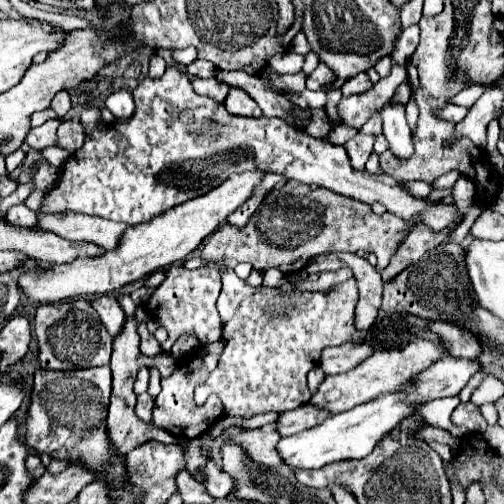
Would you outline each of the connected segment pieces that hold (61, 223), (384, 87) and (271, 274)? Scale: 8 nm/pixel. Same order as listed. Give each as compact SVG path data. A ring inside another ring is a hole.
M59 212L39 214L37 228L53 232L65 240L93 242L105 250L111 250L115 248L115 244L119 244L119 236L127 228L127 224L115 224L103 218L85 216L77 212Z
M395 64L391 74L383 80L379 80L371 90L355 96L341 98L337 104L337 116L345 126L351 126L355 130L361 130L361 126L367 122L367 118L373 114L373 110L383 108L383 104L395 94L397 86L407 78L405 66Z
M267 270L265 272L265 278L263 278L263 284L265 286L271 286L271 288L283 286L285 284L285 274L279 272L279 270Z

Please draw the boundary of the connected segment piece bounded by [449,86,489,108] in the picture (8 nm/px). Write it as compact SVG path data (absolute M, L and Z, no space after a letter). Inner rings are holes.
M469 86L465 90L461 90L459 94L455 94L452 98L449 98L449 102L459 106L465 106L465 108L471 108L471 104L483 94L487 92L489 88L487 86Z

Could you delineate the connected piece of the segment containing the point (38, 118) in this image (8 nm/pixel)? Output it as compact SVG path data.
M48 108L47 110L33 113L31 116L31 125L32 127L38 127L52 118L57 120L63 120L63 118L59 116L59 114L56 114L52 109Z

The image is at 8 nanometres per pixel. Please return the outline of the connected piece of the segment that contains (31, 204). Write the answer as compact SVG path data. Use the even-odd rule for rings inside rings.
M33 188L33 190L31 190L31 194L29 194L29 198L27 198L23 204L25 204L27 208L31 208L31 210L35 210L35 212L37 212L37 210L43 206L41 202L43 202L45 194L47 194L45 190L37 190L37 188Z

